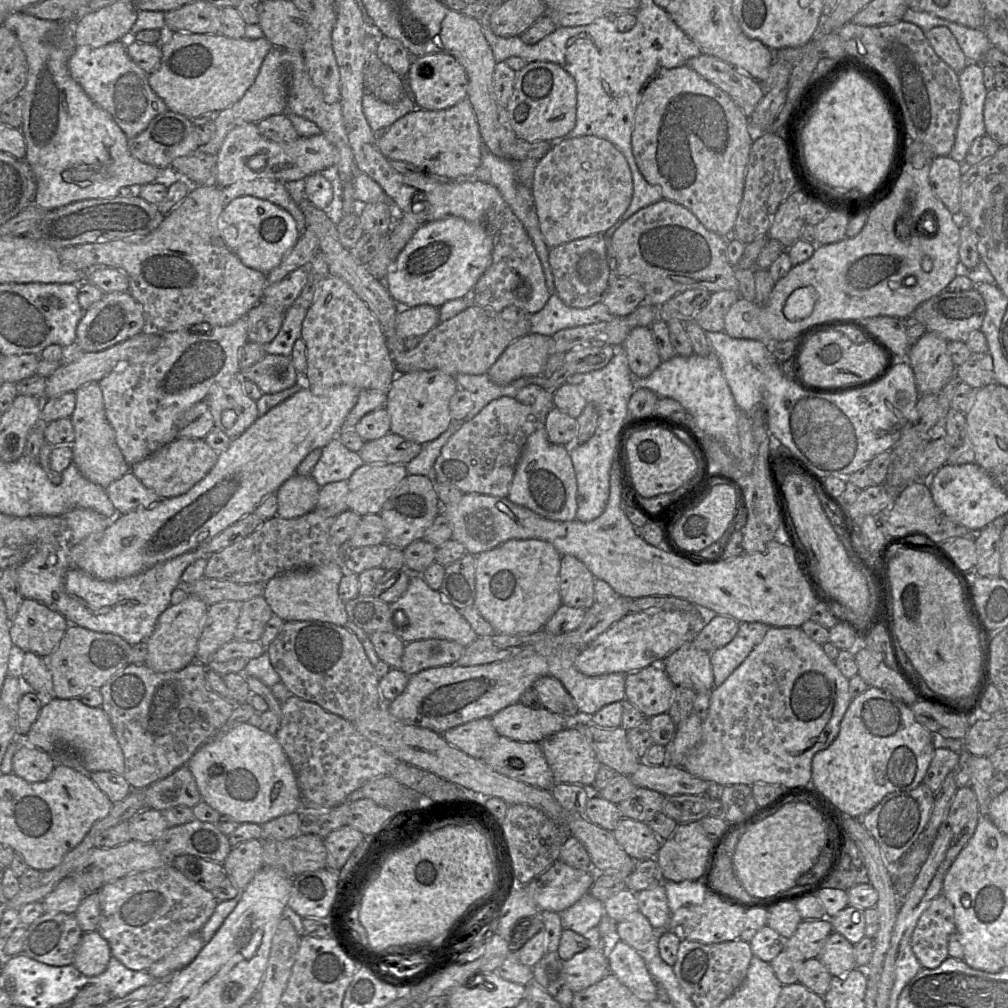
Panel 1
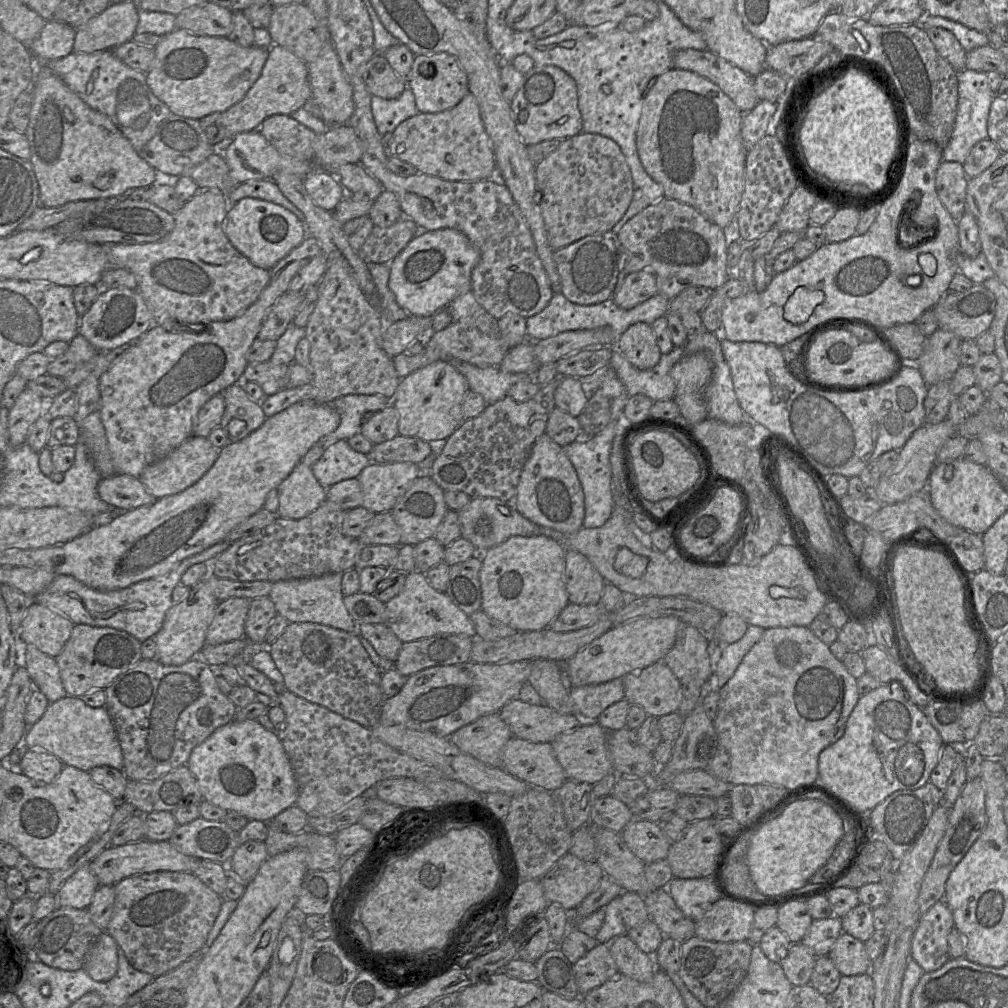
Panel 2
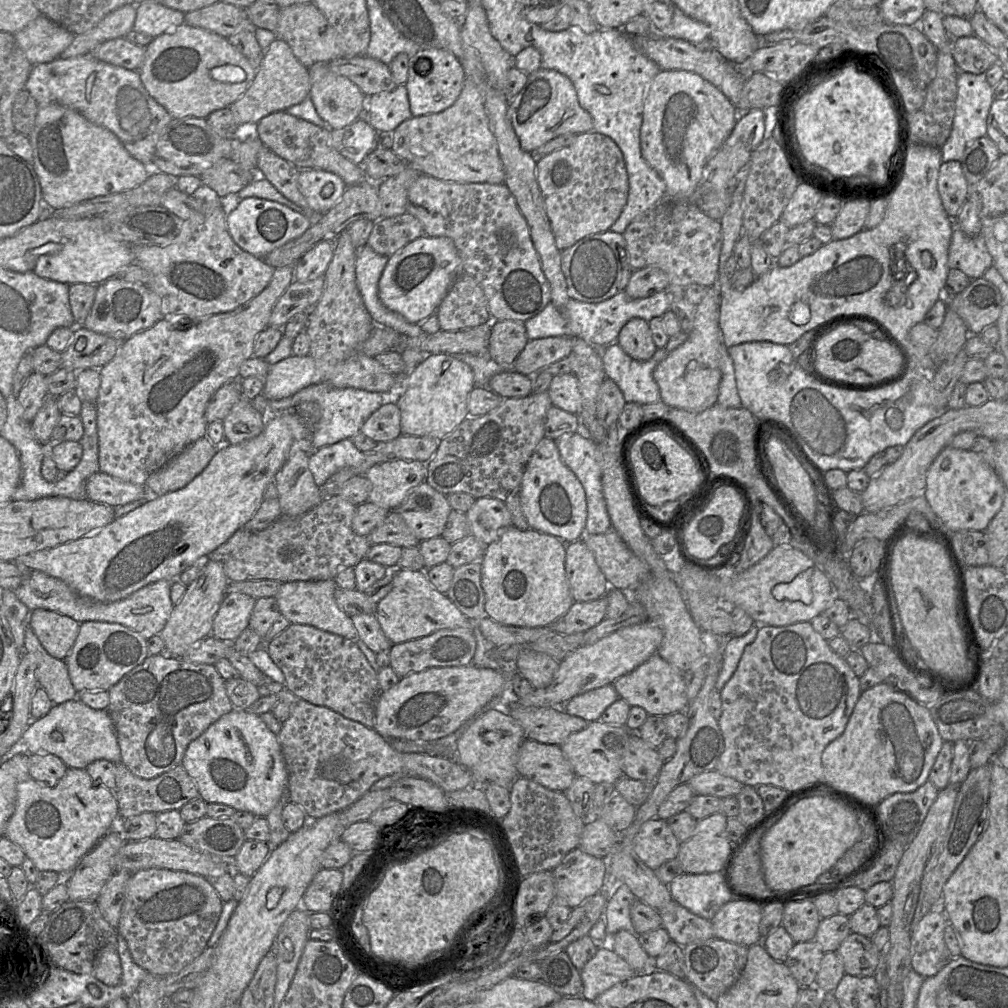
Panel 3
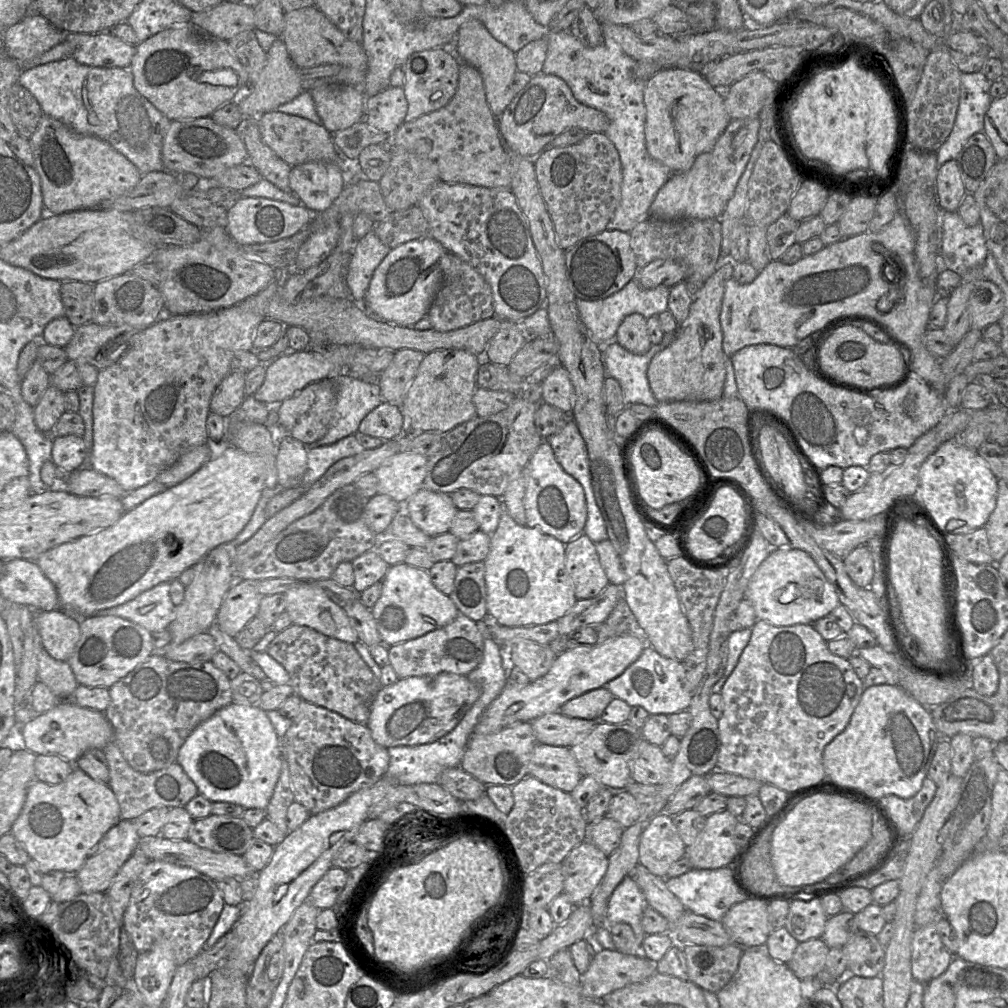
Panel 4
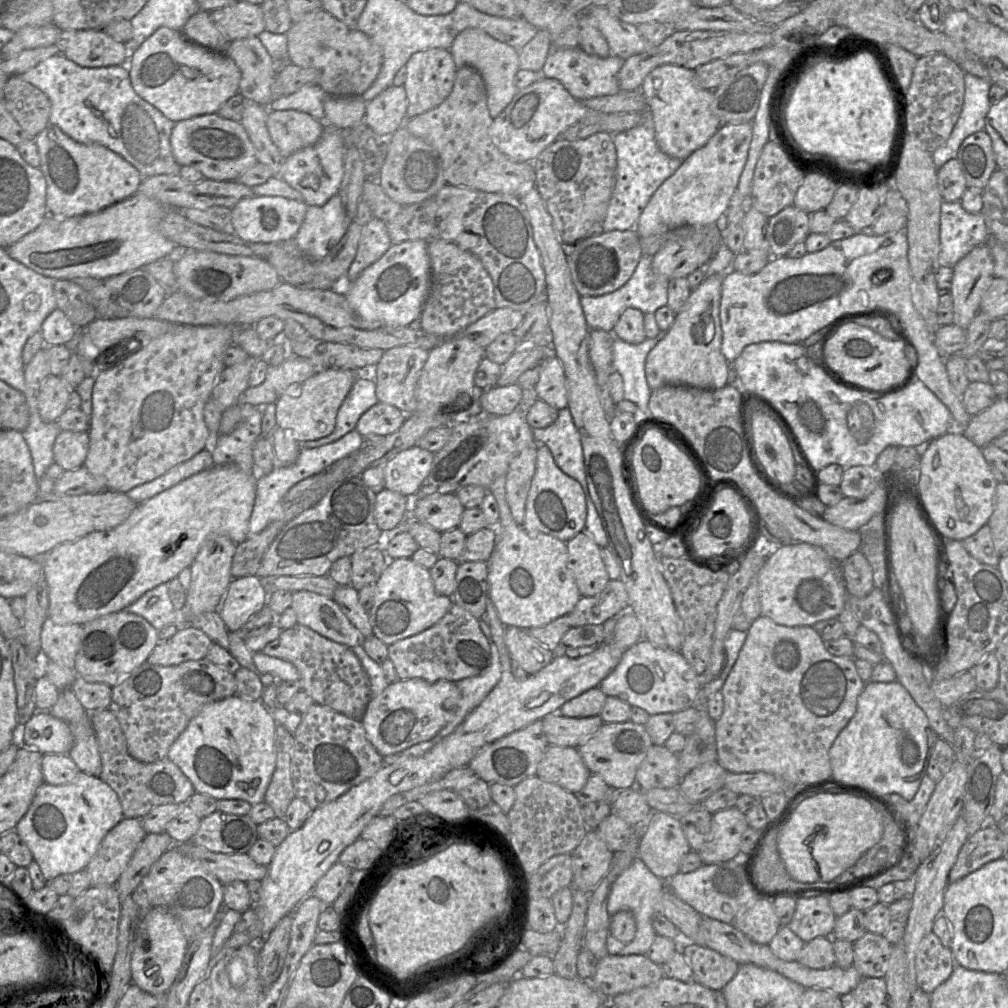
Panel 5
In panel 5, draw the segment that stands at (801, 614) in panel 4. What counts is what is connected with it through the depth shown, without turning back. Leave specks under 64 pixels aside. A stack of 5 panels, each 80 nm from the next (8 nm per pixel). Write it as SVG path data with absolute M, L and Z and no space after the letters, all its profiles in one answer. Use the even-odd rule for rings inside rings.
M792 542L790 544L776 545L769 553L764 564L757 573L757 583L759 587L759 597L761 604L761 615L769 617L775 623L784 626L813 626L815 623L830 618L838 617L846 607L847 591L842 580L842 562L831 557L823 548L806 542Z

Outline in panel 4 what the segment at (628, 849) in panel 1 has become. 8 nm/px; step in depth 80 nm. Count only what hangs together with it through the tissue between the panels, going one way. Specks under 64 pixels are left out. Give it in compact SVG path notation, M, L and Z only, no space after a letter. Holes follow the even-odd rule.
M662 812L644 830L639 843L639 863L652 874L666 878L670 866L685 855L686 845L673 816Z

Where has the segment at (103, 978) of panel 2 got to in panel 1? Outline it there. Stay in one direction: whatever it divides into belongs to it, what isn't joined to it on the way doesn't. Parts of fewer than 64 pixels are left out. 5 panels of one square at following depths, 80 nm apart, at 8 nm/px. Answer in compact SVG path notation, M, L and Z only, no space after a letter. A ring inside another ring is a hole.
M97 931L84 933L76 950L73 965L86 976L105 972L112 958L108 941Z

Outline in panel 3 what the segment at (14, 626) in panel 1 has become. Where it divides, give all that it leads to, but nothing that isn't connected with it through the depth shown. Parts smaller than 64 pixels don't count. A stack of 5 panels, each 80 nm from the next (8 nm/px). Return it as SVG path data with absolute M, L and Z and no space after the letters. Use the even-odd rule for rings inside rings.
M45 609L29 613L27 625L52 657L64 660L69 654L79 632L79 624L72 618Z

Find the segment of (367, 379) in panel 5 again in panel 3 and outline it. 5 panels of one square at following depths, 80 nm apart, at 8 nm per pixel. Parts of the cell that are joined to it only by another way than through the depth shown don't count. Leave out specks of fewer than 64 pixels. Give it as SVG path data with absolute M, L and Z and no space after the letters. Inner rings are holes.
M319 382L305 387L295 394L278 399L268 400L262 413L264 418L274 418L306 402L316 402L319 405L319 421L311 429L311 444L314 450L335 444L344 439L351 439L361 432L366 419L380 408L387 397L387 392L370 392L355 388L335 388L325 382Z

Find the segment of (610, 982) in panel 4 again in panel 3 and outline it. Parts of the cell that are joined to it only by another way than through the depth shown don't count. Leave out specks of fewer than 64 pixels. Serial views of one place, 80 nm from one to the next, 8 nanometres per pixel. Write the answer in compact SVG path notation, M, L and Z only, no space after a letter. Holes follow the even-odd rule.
M607 945L599 947L595 956L580 970L581 996L594 1001L609 988L636 974L637 972Z

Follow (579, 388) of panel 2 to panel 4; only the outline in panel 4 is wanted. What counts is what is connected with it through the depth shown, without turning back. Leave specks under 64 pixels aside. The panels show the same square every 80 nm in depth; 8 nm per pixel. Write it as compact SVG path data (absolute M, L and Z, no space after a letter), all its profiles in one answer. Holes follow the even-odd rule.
M562 366L556 367L541 383L542 401L548 403L565 413L571 413L574 405L574 389L568 371Z

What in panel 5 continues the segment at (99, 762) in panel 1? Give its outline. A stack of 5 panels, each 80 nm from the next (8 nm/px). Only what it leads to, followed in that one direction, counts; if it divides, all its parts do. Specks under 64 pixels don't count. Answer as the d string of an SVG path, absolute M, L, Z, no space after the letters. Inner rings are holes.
M37 711L24 729L24 743L42 754L68 754L73 735L68 724L48 711Z

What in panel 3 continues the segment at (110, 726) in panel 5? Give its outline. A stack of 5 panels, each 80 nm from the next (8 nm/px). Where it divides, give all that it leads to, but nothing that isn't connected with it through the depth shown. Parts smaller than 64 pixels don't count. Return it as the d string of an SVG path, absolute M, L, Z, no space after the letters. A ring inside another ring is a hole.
M122 762L115 763L116 785L113 793L119 810L119 820L139 815L143 812L161 813L179 810L188 802L199 798L195 781L189 776L182 765L165 772L153 779L135 776Z

